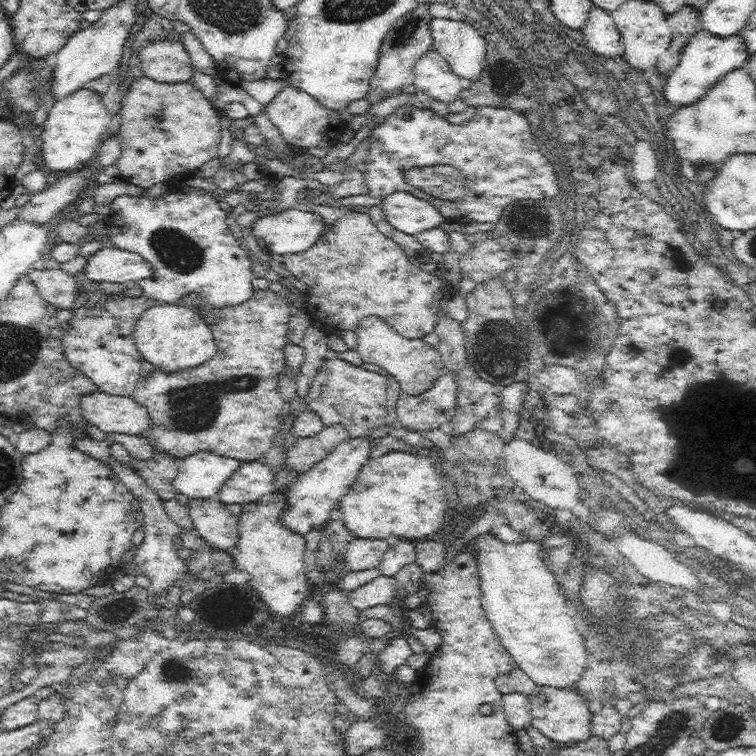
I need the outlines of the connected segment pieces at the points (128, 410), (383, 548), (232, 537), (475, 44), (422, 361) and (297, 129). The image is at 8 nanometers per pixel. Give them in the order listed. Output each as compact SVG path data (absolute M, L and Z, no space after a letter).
M97 391L81 400L84 418L100 430L122 434L142 435L150 426L150 415L145 406L131 397L108 395Z
M354 538L347 544L344 562L352 571L377 568L389 549L384 538Z
M193 498L185 499L184 505L189 512L189 516L193 522L194 533L198 534L206 546L214 547L231 553L238 542L238 520L239 517L232 513L228 505L219 498Z
M432 17L429 30L432 39L431 48L445 58L454 74L470 80L479 78L487 50L482 36L472 30L472 24L464 24L464 20L456 18Z
M376 315L364 318L358 324L355 332L358 344L354 349L361 356L362 362L377 364L389 372L391 376L394 376L400 383L401 394L410 396L422 394L445 371L441 353L436 345L428 345L418 337L414 339L403 337Z
M287 84L270 102L264 106L270 122L277 127L284 141L292 147L309 148L327 146L339 142L342 134L347 128L346 121L340 117L338 112L320 105L313 96Z

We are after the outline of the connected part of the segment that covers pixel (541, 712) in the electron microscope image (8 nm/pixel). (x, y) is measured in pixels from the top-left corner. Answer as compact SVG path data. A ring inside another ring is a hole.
M534 686L527 696L530 705L531 726L542 735L551 738L554 742L582 742L591 735L588 703L582 693L573 688L554 688L550 686Z

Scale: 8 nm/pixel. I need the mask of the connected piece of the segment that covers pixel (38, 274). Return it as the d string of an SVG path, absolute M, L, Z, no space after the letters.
M34 267L27 277L37 286L39 296L58 309L73 308L77 296L77 286L74 275L62 269L47 269Z

